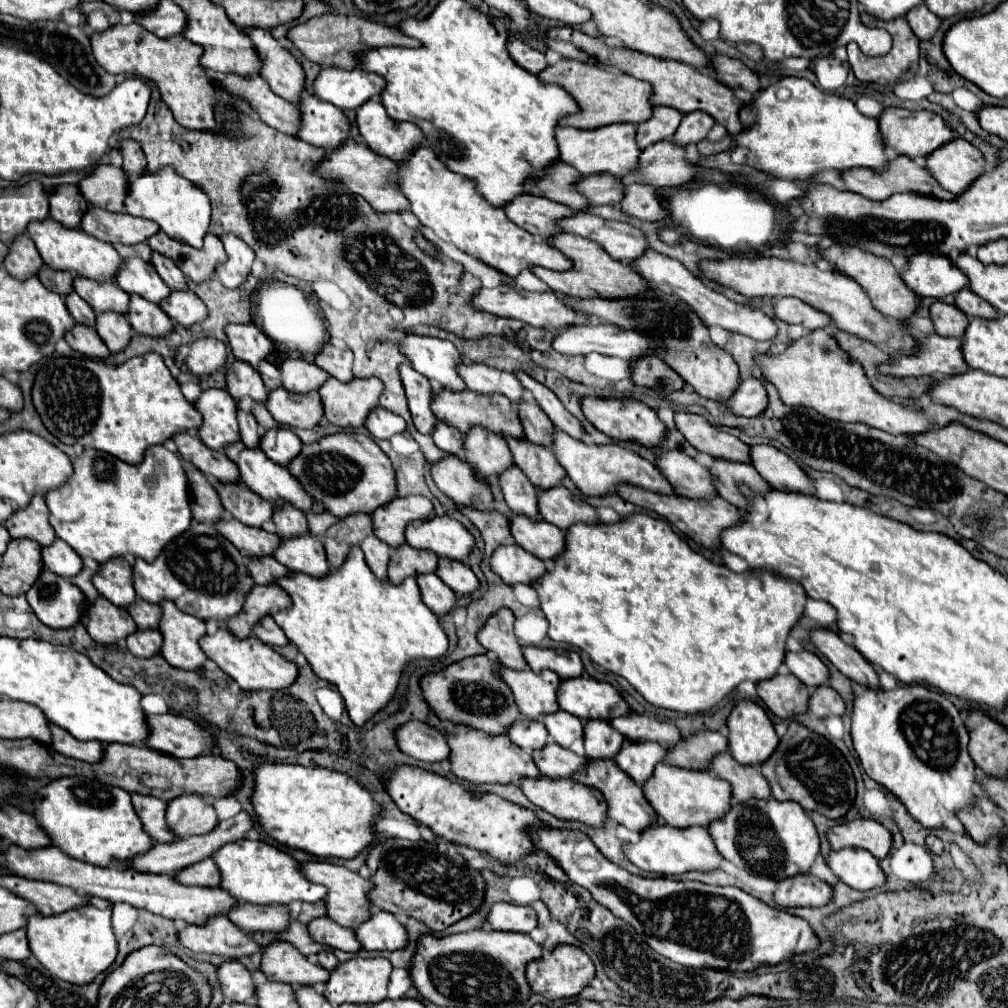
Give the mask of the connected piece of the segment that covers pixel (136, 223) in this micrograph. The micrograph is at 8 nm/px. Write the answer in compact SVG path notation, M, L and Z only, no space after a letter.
M88 205L80 223L82 231L106 241L136 245L158 233L158 225L148 219L136 219L128 213L108 213L106 209Z

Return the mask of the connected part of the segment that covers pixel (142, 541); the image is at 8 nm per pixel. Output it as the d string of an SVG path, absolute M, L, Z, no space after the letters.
M154 445L144 453L144 459L138 465L128 465L108 453L98 449L84 449L72 461L74 473L70 481L66 481L60 489L52 489L44 495L48 511L50 511L50 525L56 535L66 541L82 559L92 557L98 563L106 563L112 557L122 557L124 553L132 553L146 561L152 561L166 543L174 537L184 533L190 527L192 511L190 511L190 493L188 481L182 467L182 461L176 453L170 453L162 445Z

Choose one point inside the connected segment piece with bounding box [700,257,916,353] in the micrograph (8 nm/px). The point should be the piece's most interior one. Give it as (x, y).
(842, 298)

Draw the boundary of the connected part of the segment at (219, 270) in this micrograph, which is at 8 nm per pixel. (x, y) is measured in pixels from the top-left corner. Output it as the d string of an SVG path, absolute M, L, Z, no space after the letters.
M222 233L220 239L224 243L228 261L216 265L216 277L220 279L220 283L224 287L236 289L246 281L250 267L254 263L254 253L240 237L236 237L232 233Z

